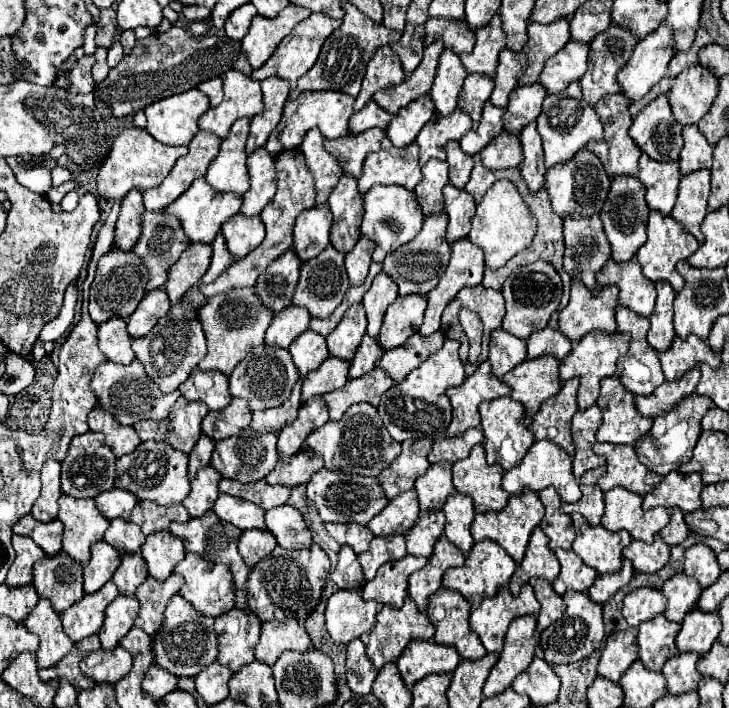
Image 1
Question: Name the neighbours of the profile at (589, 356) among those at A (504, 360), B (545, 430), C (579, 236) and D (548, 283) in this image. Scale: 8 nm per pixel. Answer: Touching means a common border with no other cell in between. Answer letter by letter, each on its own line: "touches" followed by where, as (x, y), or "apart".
A: apart
B: touches (577, 389)
C: apart
D: apart

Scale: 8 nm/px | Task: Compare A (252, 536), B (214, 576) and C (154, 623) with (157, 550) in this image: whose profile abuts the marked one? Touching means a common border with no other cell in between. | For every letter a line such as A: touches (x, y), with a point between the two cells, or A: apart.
A: apart
B: touches (180, 562)
C: touches (161, 579)

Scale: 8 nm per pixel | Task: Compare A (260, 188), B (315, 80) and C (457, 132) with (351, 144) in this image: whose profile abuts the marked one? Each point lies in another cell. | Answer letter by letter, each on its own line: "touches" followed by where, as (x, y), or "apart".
A: apart
B: apart
C: apart

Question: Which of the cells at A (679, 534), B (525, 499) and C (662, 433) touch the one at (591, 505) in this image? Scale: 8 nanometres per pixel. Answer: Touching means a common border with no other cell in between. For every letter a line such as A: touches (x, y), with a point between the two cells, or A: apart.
A: apart
B: apart
C: apart

